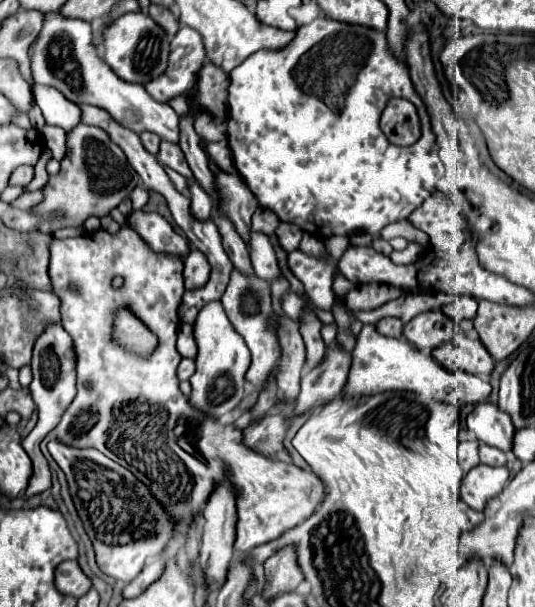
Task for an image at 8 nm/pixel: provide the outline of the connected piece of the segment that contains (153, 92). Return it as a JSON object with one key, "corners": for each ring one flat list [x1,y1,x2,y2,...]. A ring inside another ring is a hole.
{"corners":[[180,26,170,44,170,60,166,72,148,82,144,88,156,102,170,102,176,96,190,98,198,84,198,72,204,64,204,42,200,34,188,26]]}

